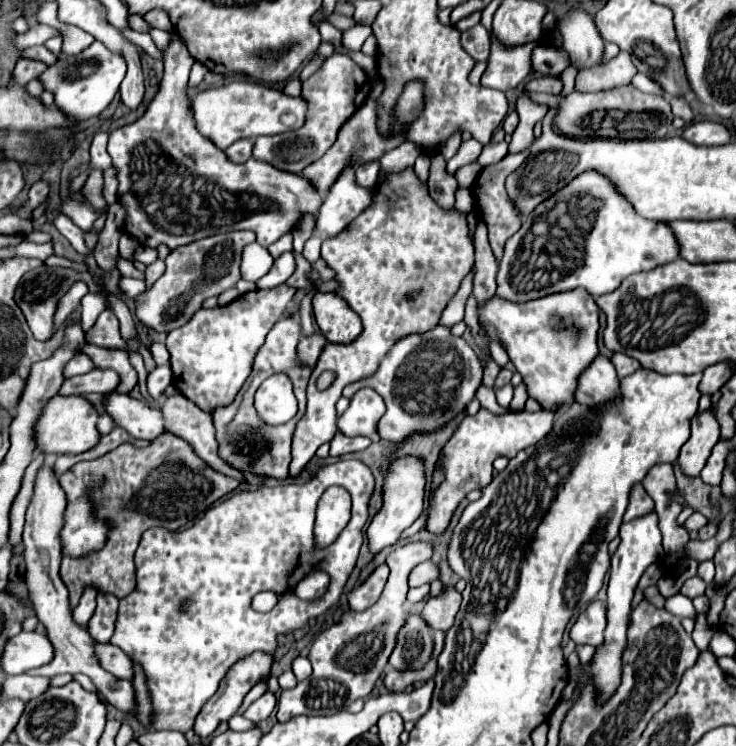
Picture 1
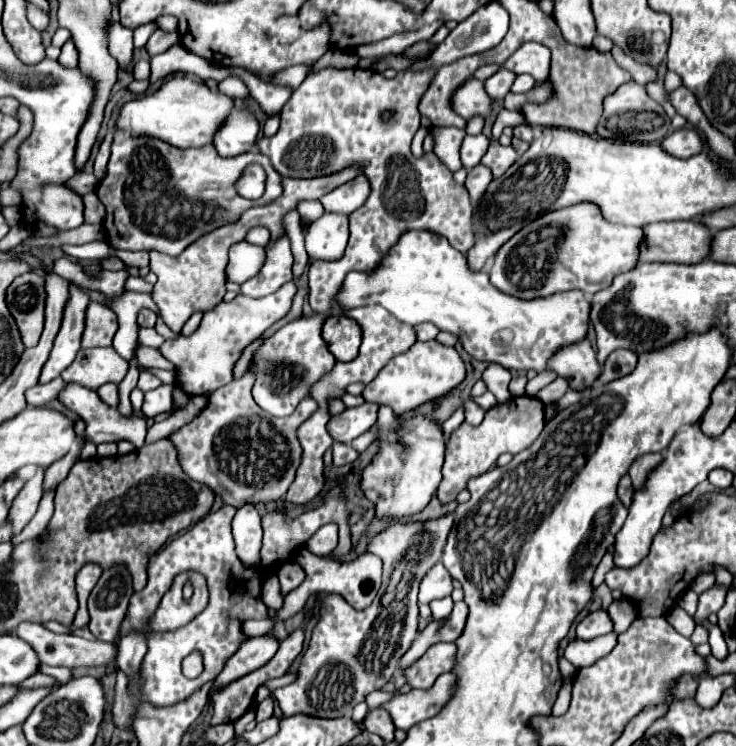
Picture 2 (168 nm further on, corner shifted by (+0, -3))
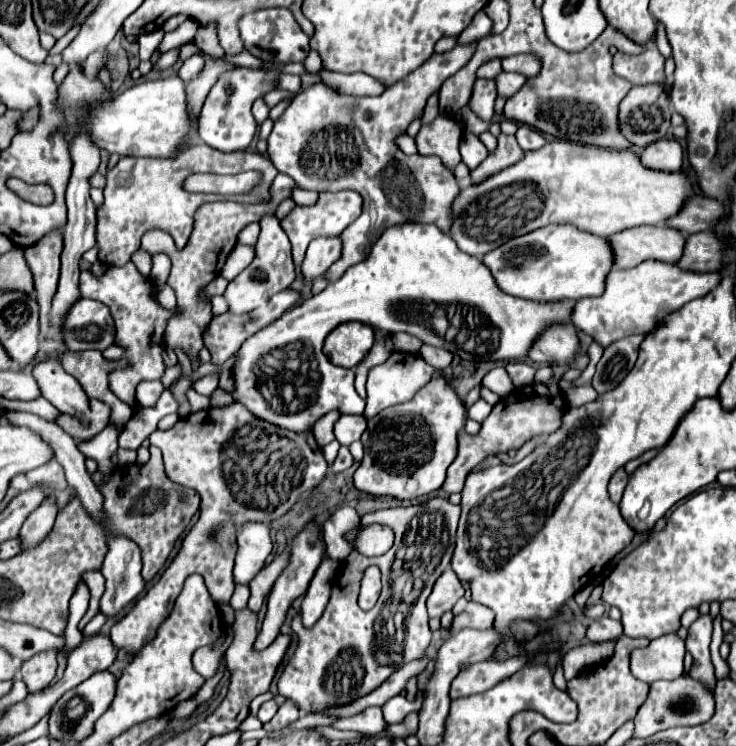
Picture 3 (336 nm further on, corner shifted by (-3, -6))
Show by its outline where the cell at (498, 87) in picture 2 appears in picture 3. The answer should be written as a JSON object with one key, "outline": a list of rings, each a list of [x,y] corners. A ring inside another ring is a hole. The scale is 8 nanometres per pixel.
{"outline":[[[476,79],[474,87],[472,87],[468,107],[482,121],[492,121],[492,117],[494,117],[494,99],[496,99],[496,83],[494,83],[494,79]]]}

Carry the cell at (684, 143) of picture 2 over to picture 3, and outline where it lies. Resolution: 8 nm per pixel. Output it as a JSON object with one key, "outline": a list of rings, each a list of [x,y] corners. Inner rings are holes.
{"outline":[[[660,139],[640,153],[640,163],[648,169],[674,173],[684,163],[684,151],[674,139]]]}

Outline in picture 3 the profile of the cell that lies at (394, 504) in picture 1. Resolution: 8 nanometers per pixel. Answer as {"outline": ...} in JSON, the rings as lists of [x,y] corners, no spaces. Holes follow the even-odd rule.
{"outline":[[[436,371],[412,401],[388,407],[366,421],[368,427],[362,433],[364,459],[354,473],[356,489],[370,495],[418,499],[442,487],[446,469],[456,459],[458,433],[466,423],[466,405],[450,387],[446,375]]]}

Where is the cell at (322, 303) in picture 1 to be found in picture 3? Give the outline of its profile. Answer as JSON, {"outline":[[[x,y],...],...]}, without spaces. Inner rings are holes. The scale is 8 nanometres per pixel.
{"outline":[[[342,323],[324,341],[324,355],[332,365],[356,367],[374,345],[374,329],[366,323]]]}

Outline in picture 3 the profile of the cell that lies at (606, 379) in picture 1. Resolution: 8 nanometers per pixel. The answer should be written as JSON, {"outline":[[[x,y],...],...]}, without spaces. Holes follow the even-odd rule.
{"outline":[[[572,323],[548,325],[528,349],[528,359],[536,365],[570,363],[578,355],[578,337]]]}

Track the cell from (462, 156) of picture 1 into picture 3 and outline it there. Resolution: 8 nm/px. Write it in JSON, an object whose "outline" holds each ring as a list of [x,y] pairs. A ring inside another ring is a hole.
{"outline":[[[464,133],[460,141],[460,155],[470,169],[476,169],[476,165],[480,165],[480,161],[484,161],[484,157],[488,155],[488,149],[474,133]]]}

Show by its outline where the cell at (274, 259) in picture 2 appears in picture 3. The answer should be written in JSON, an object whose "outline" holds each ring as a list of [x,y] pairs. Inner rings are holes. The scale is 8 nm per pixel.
{"outline":[[[262,215],[260,237],[256,243],[256,259],[238,277],[234,277],[228,283],[222,297],[228,303],[228,311],[232,311],[236,315],[250,313],[256,307],[264,305],[272,295],[284,291],[294,281],[294,277],[296,277],[296,273],[294,273],[294,263],[292,263],[292,255],[290,255],[290,241],[288,241],[286,233],[282,231],[278,217]]]}

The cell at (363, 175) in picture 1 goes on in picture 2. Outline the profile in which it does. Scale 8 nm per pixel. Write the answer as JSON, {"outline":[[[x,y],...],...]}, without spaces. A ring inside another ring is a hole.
{"outline":[[[361,174],[329,192],[325,198],[321,198],[321,204],[325,206],[327,212],[351,214],[367,200],[367,196],[369,196],[369,180]]]}

